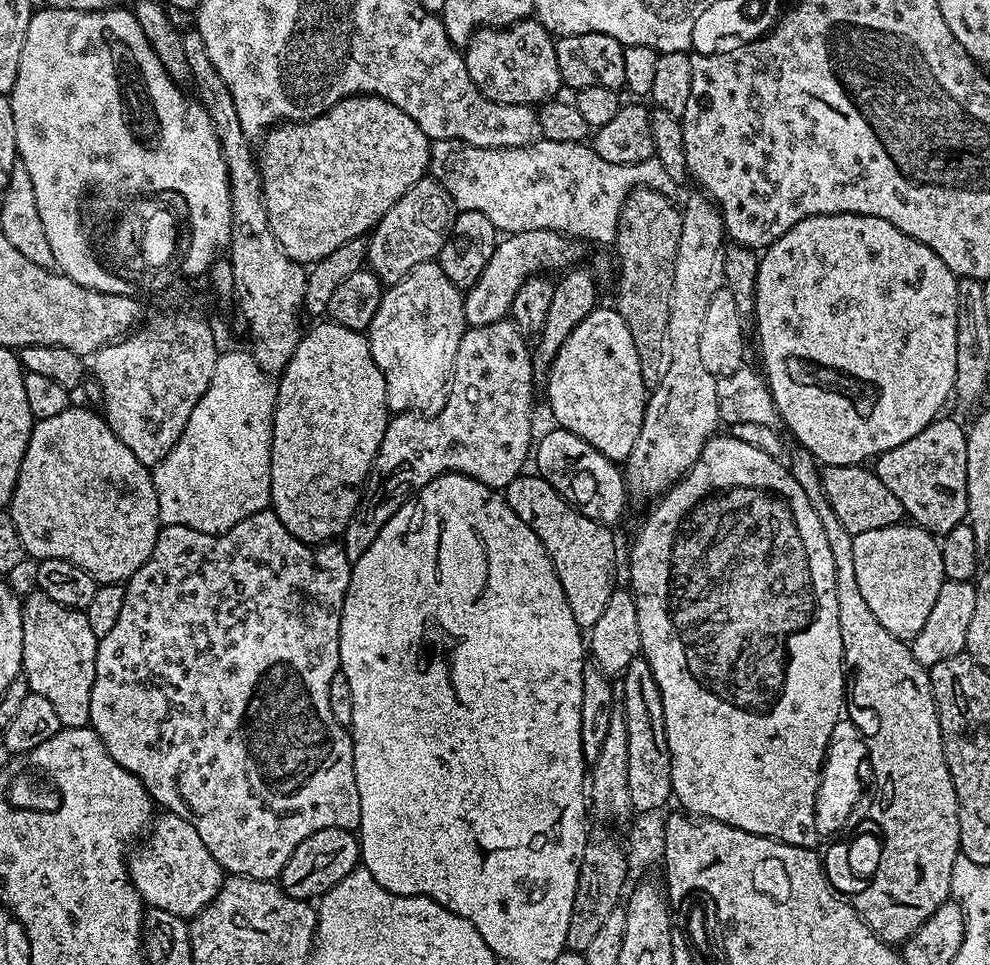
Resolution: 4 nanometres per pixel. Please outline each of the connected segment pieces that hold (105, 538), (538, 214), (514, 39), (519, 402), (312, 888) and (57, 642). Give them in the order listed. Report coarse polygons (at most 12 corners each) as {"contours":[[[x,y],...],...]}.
{"contours":[[[99,411],[33,423],[10,515],[33,561],[129,580],[162,527]],[[433,140],[428,172],[501,233],[615,245],[635,188],[671,197],[658,159],[587,143]],[[496,36],[462,55],[474,86],[532,106],[561,91],[556,40]],[[468,328],[440,412],[393,415],[342,533],[355,562],[445,472],[507,489],[532,436],[532,354]],[[355,831],[310,834],[278,887],[315,901],[361,863]],[[23,597],[22,675],[61,728],[90,724],[97,639],[83,610]]]}

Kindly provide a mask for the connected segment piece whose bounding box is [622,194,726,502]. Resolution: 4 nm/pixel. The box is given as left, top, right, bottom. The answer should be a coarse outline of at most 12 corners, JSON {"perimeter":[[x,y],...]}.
{"perimeter":[[703,194],[682,204],[666,363],[624,487],[655,501],[722,421],[698,345],[724,287],[726,233]]}

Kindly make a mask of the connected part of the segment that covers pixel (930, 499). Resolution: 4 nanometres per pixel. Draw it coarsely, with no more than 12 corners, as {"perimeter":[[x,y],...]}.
{"perimeter":[[937,418],[874,461],[933,534],[965,523],[965,425]]}

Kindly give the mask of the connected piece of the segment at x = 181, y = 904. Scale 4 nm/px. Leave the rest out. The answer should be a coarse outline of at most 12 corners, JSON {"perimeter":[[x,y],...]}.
{"perimeter":[[153,819],[126,860],[148,908],[197,916],[226,873],[198,830]]}

